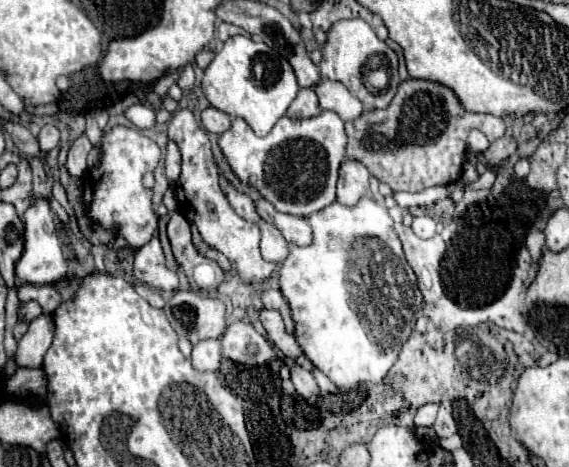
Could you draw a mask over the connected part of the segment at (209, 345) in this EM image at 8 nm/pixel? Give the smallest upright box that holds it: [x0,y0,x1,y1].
[191,339,221,371]

